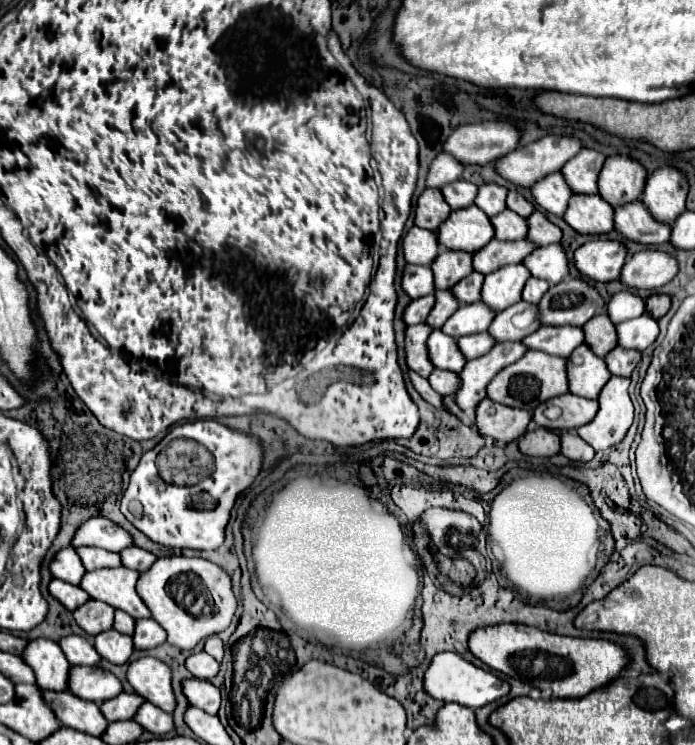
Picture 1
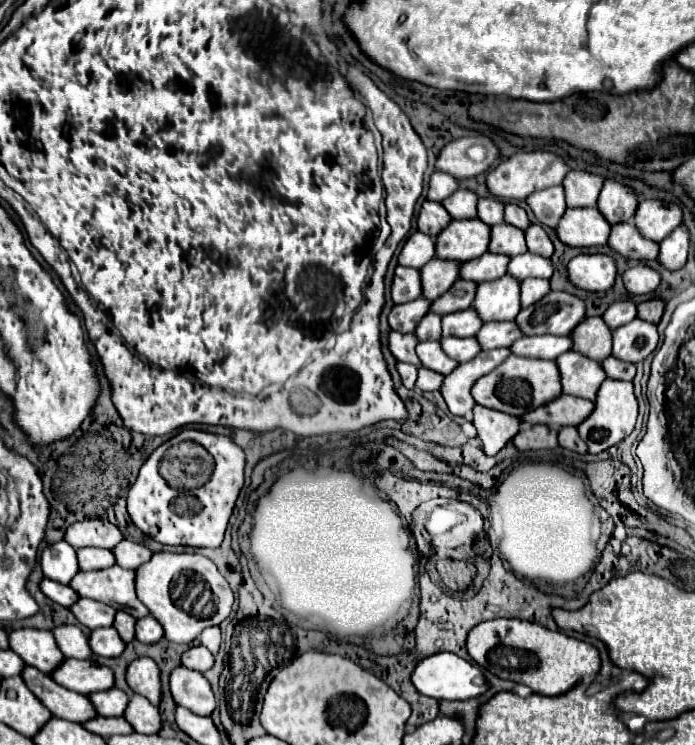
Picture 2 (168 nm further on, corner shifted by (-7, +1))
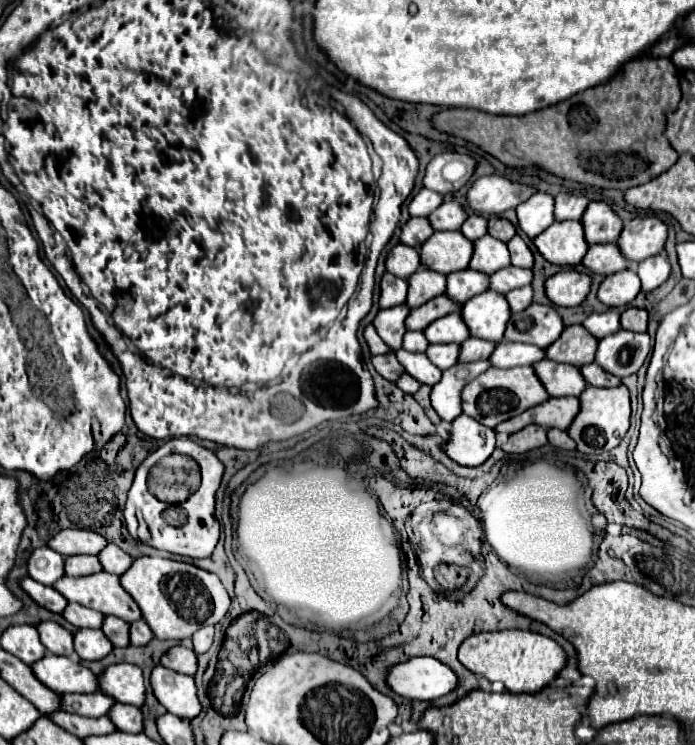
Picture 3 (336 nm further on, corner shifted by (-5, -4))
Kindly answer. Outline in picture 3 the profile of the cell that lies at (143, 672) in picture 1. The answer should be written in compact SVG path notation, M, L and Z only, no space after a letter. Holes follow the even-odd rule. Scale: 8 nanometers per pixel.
M117 663L105 669L99 679L101 691L119 703L141 707L145 703L143 671L133 663Z

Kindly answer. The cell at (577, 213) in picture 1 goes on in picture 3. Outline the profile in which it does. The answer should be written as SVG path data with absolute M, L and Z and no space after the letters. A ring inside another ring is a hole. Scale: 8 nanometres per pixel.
M555 221L535 237L535 247L555 265L577 265L589 249L587 239L583 239L581 221Z

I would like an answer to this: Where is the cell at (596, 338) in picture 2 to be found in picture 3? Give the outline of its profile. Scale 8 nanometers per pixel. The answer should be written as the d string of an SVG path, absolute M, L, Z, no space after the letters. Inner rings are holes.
M571 325L571 327L565 327L561 337L547 347L547 357L551 361L583 367L595 361L597 343L599 339L591 337L591 333L583 329L583 325Z

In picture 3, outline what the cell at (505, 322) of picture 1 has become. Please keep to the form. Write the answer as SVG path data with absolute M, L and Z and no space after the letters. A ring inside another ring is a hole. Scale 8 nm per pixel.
M469 337L467 341L461 343L459 361L461 363L469 363L469 361L479 361L479 359L489 359L491 357L491 349L495 349L495 345L497 343L483 341L479 337Z

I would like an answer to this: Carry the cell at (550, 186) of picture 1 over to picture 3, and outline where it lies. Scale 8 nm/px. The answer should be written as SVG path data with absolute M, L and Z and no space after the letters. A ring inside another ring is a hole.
M535 193L525 203L517 205L519 227L533 239L543 233L553 221L553 197L549 193Z

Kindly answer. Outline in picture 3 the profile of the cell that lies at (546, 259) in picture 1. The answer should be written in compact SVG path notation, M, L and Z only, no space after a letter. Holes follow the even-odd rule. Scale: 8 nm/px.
M505 267L491 275L491 287L497 293L509 293L511 289L531 285L533 283L533 271L531 269L519 269L519 267Z

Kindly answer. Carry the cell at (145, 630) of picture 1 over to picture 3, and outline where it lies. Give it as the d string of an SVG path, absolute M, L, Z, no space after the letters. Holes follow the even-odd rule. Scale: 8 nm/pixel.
M143 619L131 623L131 645L147 645L151 639L153 639L153 631Z

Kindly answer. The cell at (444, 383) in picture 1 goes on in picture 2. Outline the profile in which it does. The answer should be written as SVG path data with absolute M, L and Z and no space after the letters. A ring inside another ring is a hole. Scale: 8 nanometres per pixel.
M419 368L419 376L417 376L417 380L415 380L415 388L421 390L421 392L439 390L439 388L441 388L441 380L443 380L441 374L429 372L429 370L425 370L425 368Z

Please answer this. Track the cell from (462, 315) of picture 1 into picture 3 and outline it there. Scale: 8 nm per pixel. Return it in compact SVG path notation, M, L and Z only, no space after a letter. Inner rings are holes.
M451 313L433 321L425 329L425 337L429 339L429 343L463 343L469 337L469 333L467 325L461 319L461 313Z

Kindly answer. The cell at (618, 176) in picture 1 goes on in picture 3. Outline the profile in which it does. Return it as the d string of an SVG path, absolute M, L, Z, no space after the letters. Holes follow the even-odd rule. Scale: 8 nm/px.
M605 201L589 203L581 221L583 221L583 229L589 245L615 243L623 229L621 217Z

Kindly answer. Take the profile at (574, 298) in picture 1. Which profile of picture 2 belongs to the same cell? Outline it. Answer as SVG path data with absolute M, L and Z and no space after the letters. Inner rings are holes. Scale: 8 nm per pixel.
M549 292L537 304L521 308L515 322L523 336L569 336L585 318L585 304L569 292Z

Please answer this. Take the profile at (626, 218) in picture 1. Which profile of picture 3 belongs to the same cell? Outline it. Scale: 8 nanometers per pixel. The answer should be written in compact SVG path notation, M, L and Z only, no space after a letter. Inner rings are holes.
M603 243L603 245L589 247L587 255L583 257L583 265L593 273L611 275L611 273L631 267L631 261L627 261L627 257L623 257L623 253L619 253L617 243Z

